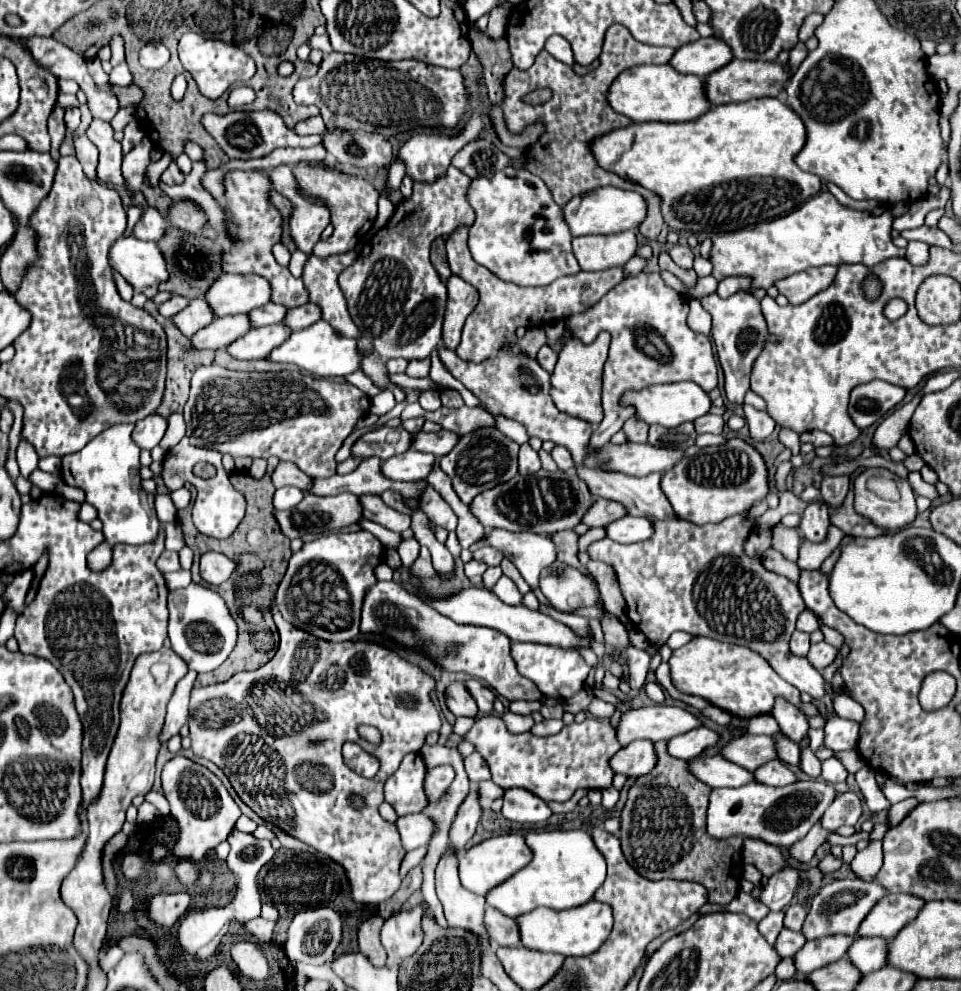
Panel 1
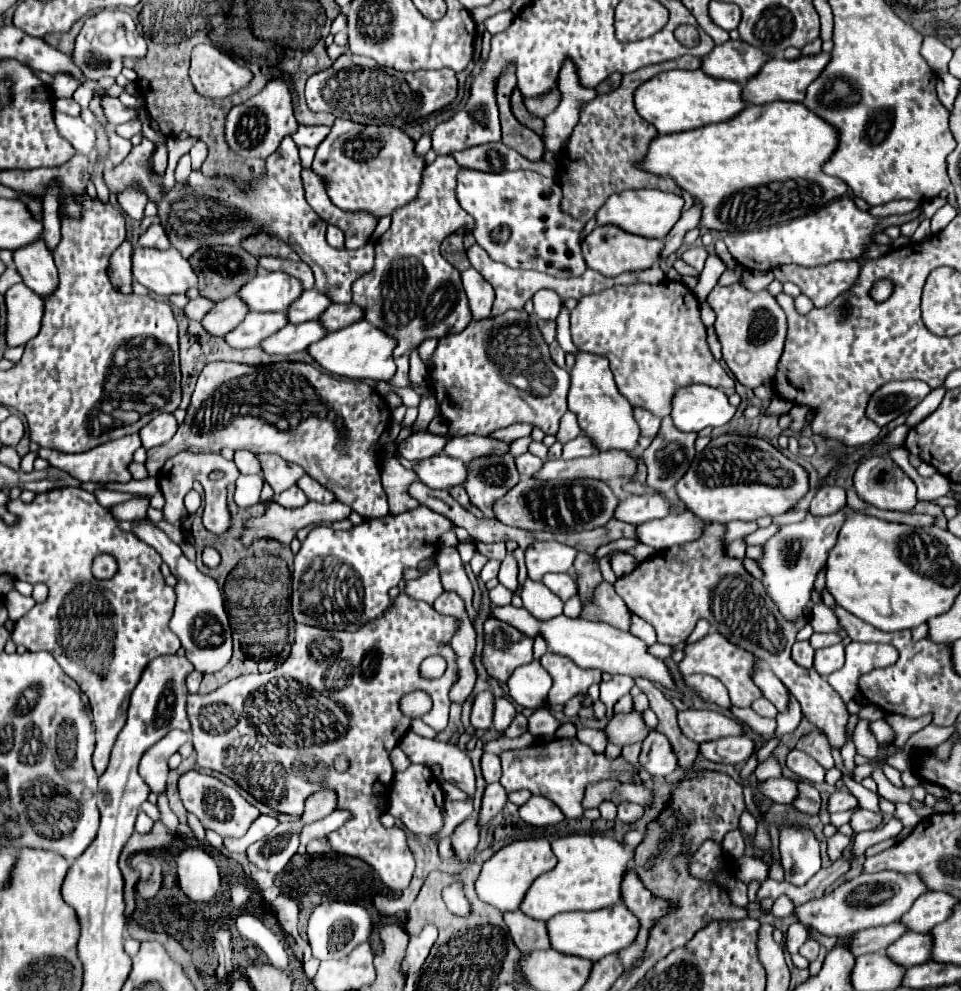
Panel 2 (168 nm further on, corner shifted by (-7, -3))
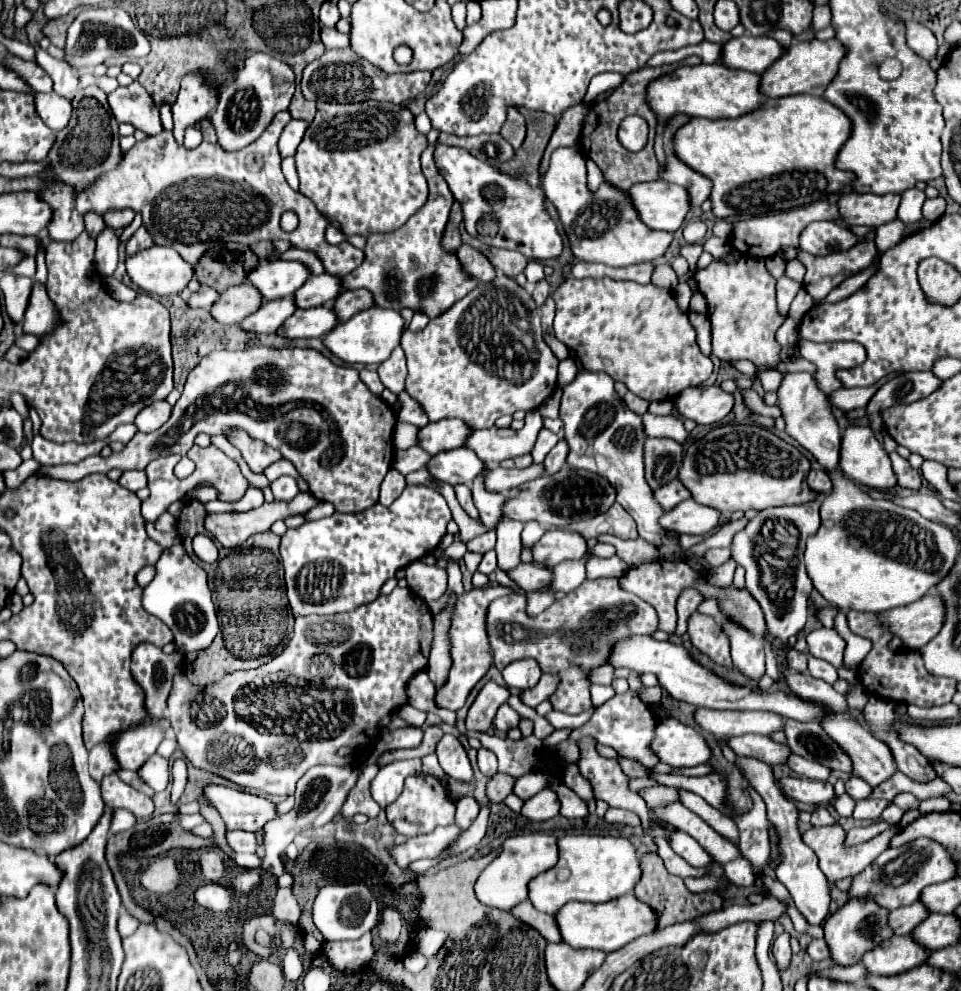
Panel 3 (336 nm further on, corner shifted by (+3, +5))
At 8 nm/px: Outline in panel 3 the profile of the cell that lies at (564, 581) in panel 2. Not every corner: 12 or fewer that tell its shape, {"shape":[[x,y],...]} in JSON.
{"shape":[[520,564],[506,574],[524,592],[552,580],[552,570]]}

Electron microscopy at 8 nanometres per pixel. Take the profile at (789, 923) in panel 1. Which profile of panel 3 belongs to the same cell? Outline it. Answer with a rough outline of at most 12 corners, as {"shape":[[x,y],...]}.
{"shape":[[780,934],[772,944],[778,970],[790,964],[790,934]]}

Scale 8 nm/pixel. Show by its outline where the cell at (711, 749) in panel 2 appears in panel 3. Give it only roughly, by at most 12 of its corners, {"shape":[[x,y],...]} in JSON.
{"shape":[[732,736],[728,744],[736,754],[766,764],[786,764],[788,744],[770,736]]}

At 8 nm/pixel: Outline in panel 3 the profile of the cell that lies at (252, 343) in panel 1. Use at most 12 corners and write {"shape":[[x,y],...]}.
{"shape":[[334,308],[296,310],[284,338],[320,338],[338,324]]}

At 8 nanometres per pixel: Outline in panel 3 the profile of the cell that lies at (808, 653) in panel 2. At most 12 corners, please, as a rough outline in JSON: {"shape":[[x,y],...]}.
{"shape":[[790,648],[786,662],[792,672],[806,672],[806,654]]}

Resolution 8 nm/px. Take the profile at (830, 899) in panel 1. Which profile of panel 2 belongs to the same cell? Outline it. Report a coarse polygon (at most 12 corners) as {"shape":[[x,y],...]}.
{"shape":[[860,874],[798,906],[804,926],[850,936],[896,922],[918,876]]}

